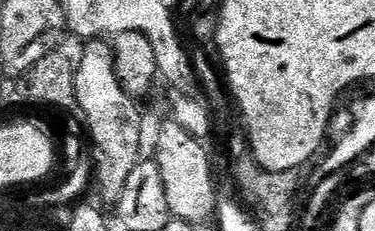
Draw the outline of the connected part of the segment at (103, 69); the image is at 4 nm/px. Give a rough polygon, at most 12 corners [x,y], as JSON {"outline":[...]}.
{"outline":[[113,45],[83,49],[76,104],[95,183],[119,201],[141,162],[142,108],[120,84]]}

